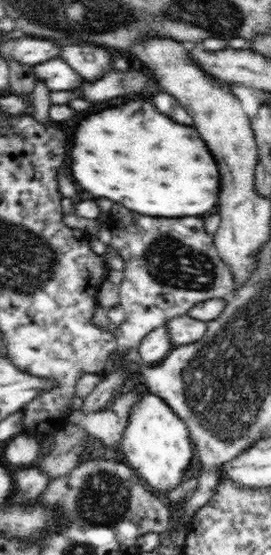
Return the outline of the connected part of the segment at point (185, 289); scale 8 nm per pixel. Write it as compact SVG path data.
M114 205L112 207L110 213L112 214L112 218L114 220L114 227L112 235L111 235L111 244L112 247L116 250L116 253L123 259L124 268L123 278L124 281L119 285L119 294L120 294L120 305L124 308L125 320L120 327L115 327L107 317L106 310L101 307L101 305L96 305L96 311L94 311L94 315L92 315L92 319L90 322L100 328L108 328L108 330L112 330L114 334L116 334L116 340L118 342L118 350L120 353L126 357L126 353L134 353L134 351L139 351L140 342L142 342L150 331L154 331L154 329L159 328L160 326L166 323L166 319L172 319L172 317L180 317L180 315L187 315L188 311L194 307L194 305L199 304L203 301L208 301L208 299L214 298L227 298L230 297L235 289L235 281L233 272L229 268L227 263L224 263L220 259L218 255L215 243L213 242L213 236L210 235L204 227L204 219L200 219L200 217L182 217L182 219L168 219L168 217L144 217L144 215L138 215L138 213L132 213L130 209L126 209L126 207L122 207L122 205Z

